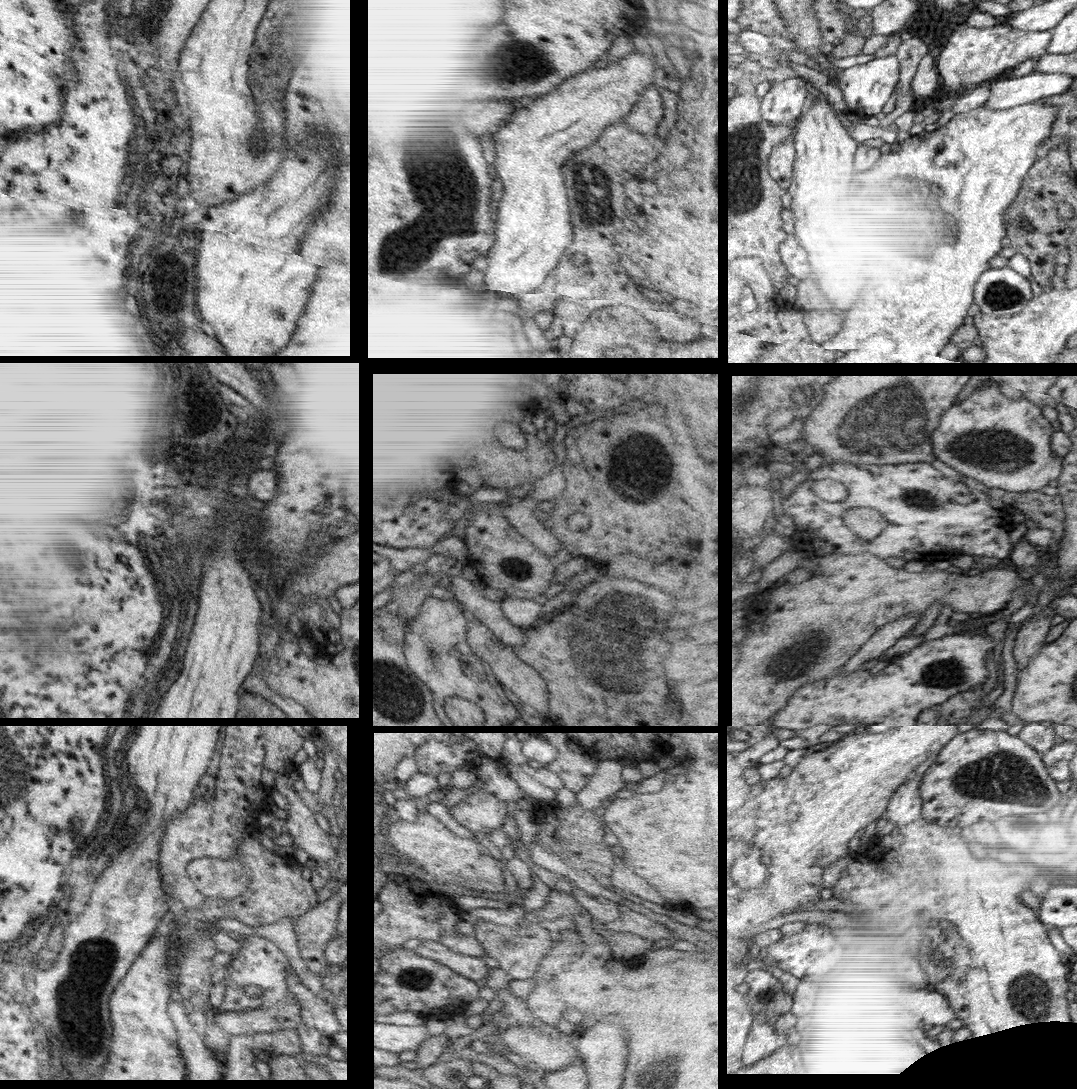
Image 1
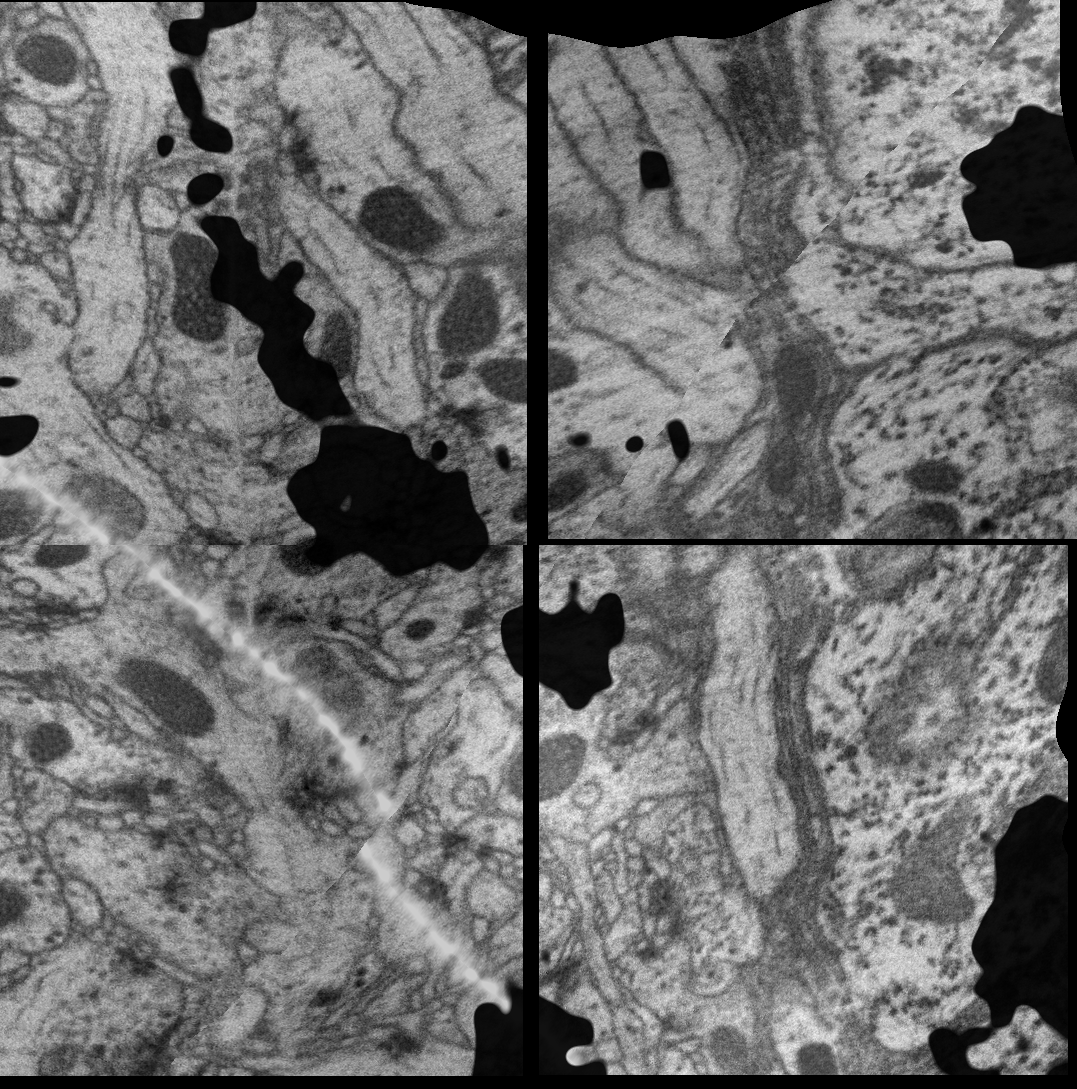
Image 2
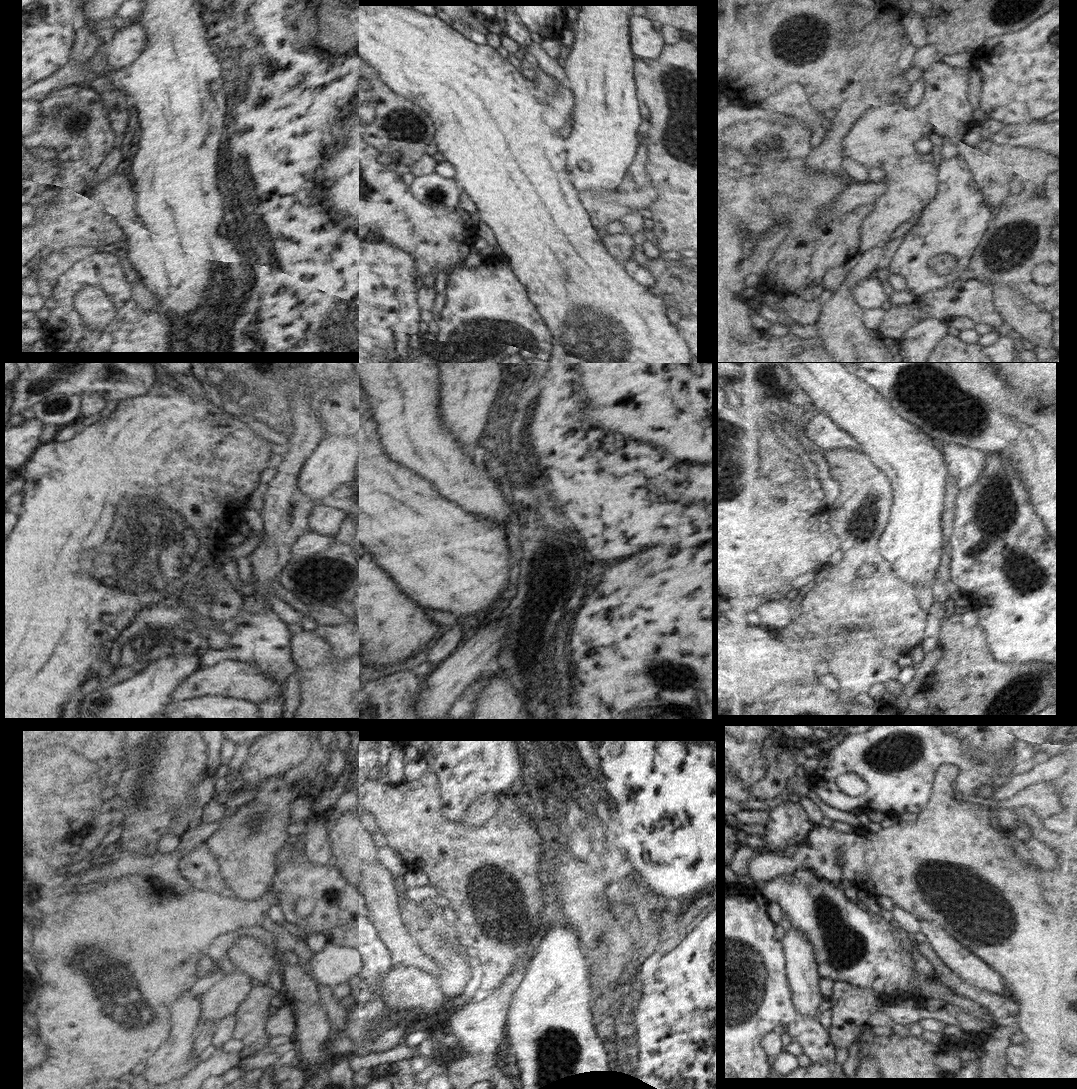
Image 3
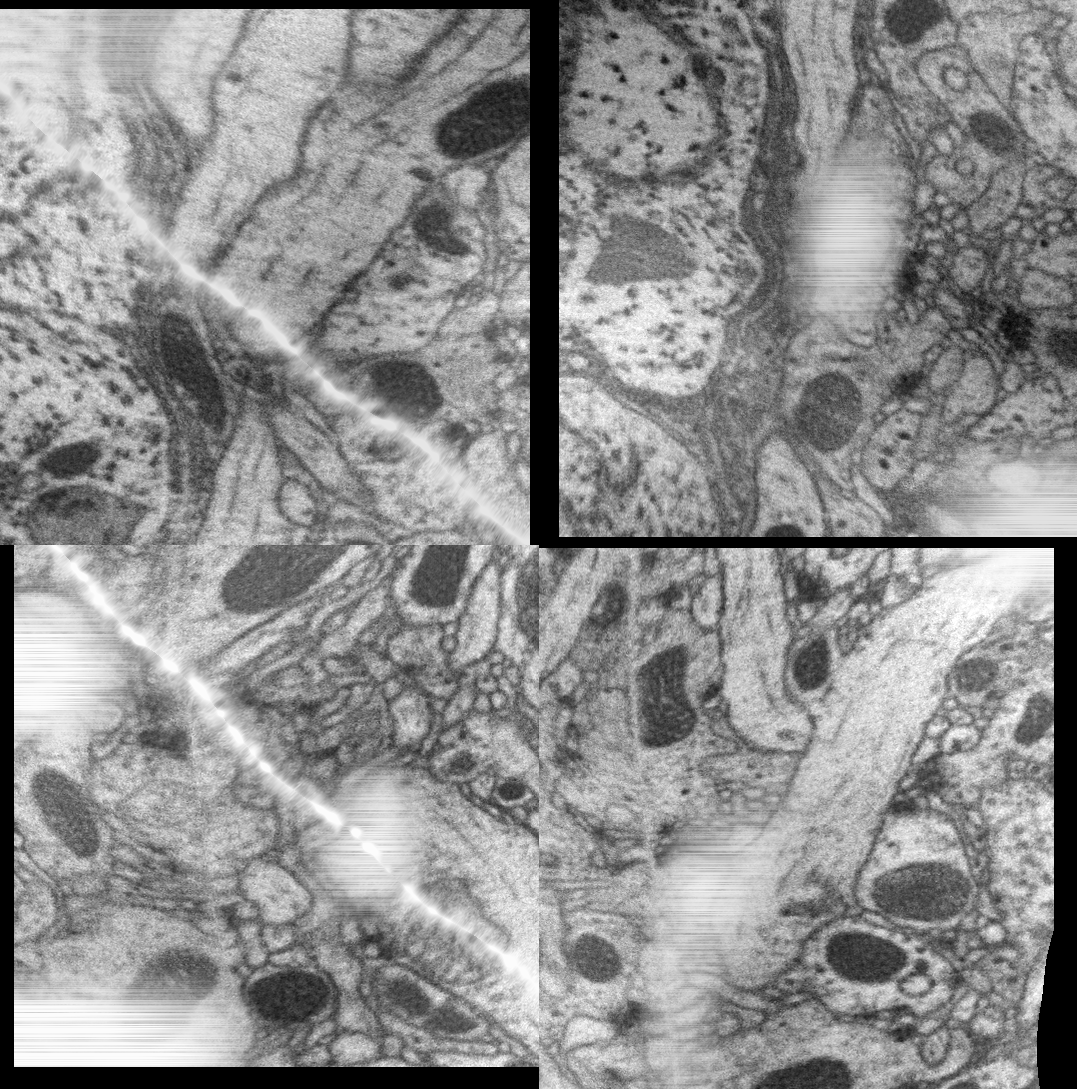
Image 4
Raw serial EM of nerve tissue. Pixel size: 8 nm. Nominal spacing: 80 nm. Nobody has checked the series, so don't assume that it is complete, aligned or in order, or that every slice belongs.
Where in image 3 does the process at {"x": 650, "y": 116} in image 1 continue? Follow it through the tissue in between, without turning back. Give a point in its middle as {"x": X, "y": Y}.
{"x": 821, "y": 430}

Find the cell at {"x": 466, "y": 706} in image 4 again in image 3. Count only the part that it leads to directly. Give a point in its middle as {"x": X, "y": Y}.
{"x": 731, "y": 980}

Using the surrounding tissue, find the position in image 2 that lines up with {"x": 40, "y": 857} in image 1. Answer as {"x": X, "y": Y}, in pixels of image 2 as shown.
{"x": 870, "y": 961}

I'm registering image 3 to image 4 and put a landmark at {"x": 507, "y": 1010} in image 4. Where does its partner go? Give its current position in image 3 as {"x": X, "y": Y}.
{"x": 99, "y": 635}

